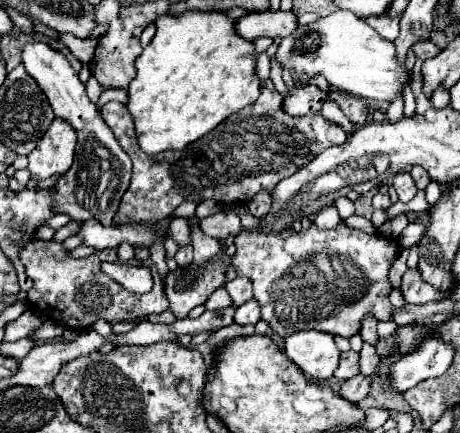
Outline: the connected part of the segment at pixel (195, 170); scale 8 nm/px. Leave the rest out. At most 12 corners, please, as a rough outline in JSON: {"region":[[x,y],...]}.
{"region":[[119,102],[101,116],[133,160],[115,224],[183,202],[249,202],[303,154],[345,144],[323,116],[255,104],[183,150],[145,154]]}

